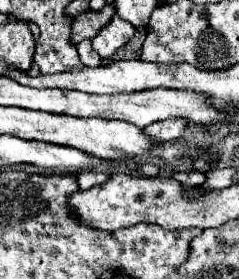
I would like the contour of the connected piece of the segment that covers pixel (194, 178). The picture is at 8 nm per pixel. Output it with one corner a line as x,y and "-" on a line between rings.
176,172
172,178
178,180
180,184
184,184
184,186
198,186
198,184
202,184
202,182
206,180
206,178
204,178
202,174
198,174
198,172

